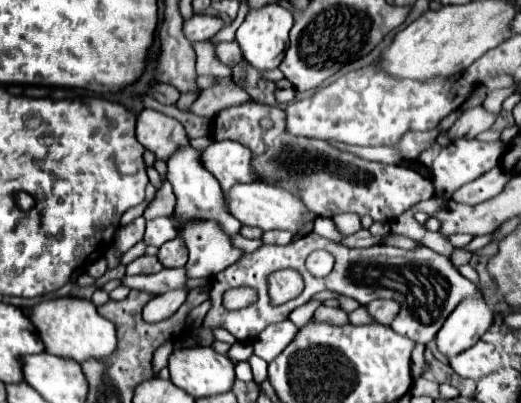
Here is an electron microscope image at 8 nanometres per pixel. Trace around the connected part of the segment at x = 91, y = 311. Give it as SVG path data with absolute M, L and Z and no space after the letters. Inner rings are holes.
M72 296L42 300L32 308L30 320L36 334L44 342L46 352L50 354L84 362L88 358L104 358L116 350L116 328L110 320L102 318L96 312L96 306L92 304L92 300L72 298Z

